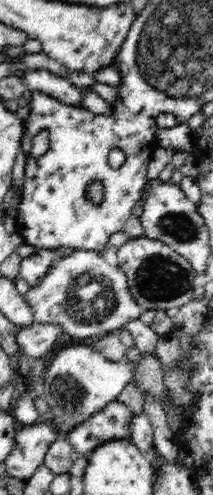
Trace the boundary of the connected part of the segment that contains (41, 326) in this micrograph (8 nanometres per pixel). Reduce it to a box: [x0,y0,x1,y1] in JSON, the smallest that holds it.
[16,323,63,362]

